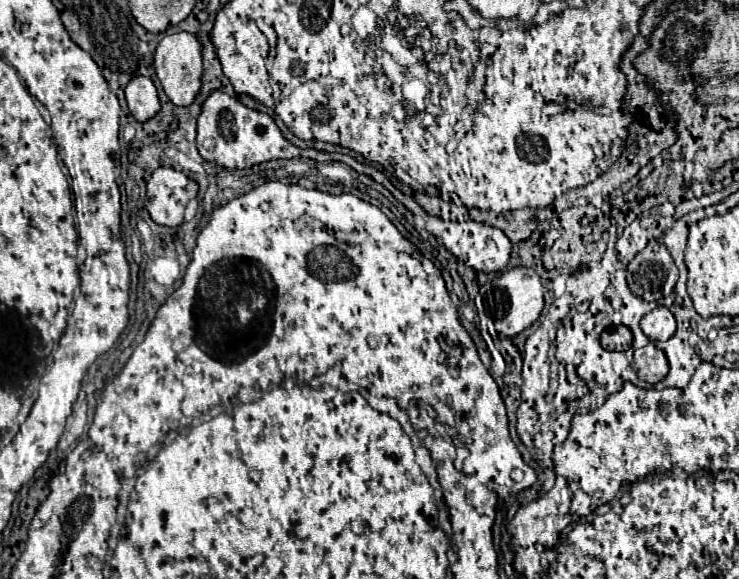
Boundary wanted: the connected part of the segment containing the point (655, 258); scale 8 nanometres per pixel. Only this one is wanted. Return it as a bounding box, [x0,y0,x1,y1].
[626,241,678,301]

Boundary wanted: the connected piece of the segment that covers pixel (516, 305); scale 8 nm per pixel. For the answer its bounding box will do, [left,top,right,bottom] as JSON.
[480,267,544,337]

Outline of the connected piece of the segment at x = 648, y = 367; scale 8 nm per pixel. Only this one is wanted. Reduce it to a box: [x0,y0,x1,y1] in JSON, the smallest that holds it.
[634,345,668,385]

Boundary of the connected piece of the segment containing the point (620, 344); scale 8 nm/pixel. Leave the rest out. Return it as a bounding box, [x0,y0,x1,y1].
[600,325,632,351]

